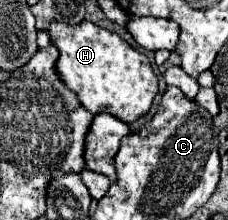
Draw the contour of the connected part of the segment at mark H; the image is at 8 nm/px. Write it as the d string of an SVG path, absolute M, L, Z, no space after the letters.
M90 21L80 25L50 23L50 37L60 53L56 63L58 77L90 113L110 113L124 123L132 123L148 113L158 93L158 79L144 53L132 49L120 35Z

